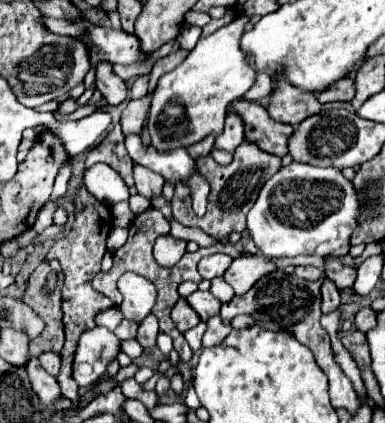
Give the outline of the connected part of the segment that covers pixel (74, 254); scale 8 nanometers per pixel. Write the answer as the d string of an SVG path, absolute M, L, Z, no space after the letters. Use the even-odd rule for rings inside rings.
M81 183L77 187L77 195L73 199L73 205L75 205L75 223L71 227L71 233L67 233L65 237L57 239L51 249L47 251L45 259L57 259L61 263L61 269L63 269L63 297L61 297L61 305L63 305L63 323L65 323L65 347L61 351L61 359L63 359L63 365L61 365L61 373L57 377L59 385L61 385L61 393L65 399L71 399L73 403L79 399L79 387L77 383L73 381L73 355L75 355L75 349L77 349L77 341L81 337L83 331L87 331L89 327L95 327L95 321L93 317L97 315L97 311L101 311L103 307L113 307L115 303L97 293L93 287L91 287L91 279L101 271L101 259L105 255L105 239L107 239L107 233L111 231L111 219L109 213L107 213L107 207L97 201L87 189L85 185Z

